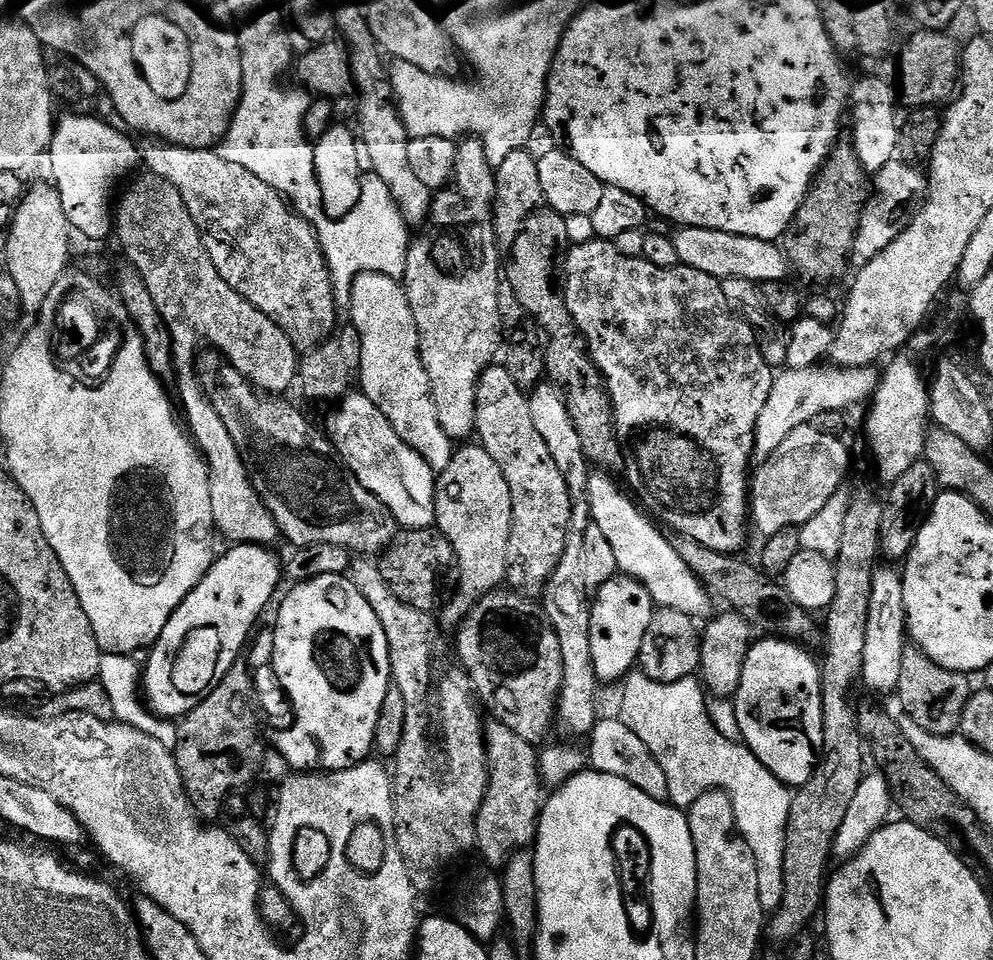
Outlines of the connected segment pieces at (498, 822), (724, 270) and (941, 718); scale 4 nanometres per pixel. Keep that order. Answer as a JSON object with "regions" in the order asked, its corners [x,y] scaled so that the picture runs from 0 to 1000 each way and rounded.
{"regions":[[[[492,753],[486,759],[487,781],[491,788],[491,822],[479,853],[478,886],[495,906],[507,905],[520,888],[539,880],[544,859],[544,844],[548,841],[550,821],[544,810],[541,780],[534,773],[522,769],[514,756]]],[[[682,236],[676,243],[679,260],[683,263],[685,275],[690,279],[707,281],[726,294],[739,290],[751,290],[765,296],[780,292],[794,292],[796,276],[790,259],[784,253],[763,248],[747,248],[743,244],[727,244],[727,240]]],[[[914,673],[911,674],[908,681],[908,702],[904,705],[901,724],[906,725],[906,733],[910,736],[910,742],[914,745],[913,749],[917,753],[928,756],[928,760],[933,760],[942,767],[958,767],[966,764],[969,740],[973,740],[973,731],[977,731],[981,720],[981,714],[975,708],[978,707],[970,700],[958,700],[949,694],[945,694],[927,675]]]]}

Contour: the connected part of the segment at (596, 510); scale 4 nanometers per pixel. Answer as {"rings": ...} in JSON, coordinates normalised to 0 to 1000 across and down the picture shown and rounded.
{"rings":[[[600,490],[593,495],[592,518],[594,519],[596,545],[600,546],[602,552],[606,552],[606,557],[614,564],[614,569],[618,573],[618,582],[622,584],[623,595],[633,600],[635,604],[641,604],[644,608],[651,610],[657,628],[662,634],[683,635],[687,640],[696,642],[702,648],[712,647],[718,641],[719,625],[713,614],[709,611],[709,607],[695,594],[695,590],[691,590],[691,585],[687,585],[687,580],[683,577],[683,573],[679,573],[676,561],[672,557],[668,558],[670,555],[662,549],[657,539],[646,531],[641,522],[627,507],[624,509],[612,496],[615,495],[608,490]]]}

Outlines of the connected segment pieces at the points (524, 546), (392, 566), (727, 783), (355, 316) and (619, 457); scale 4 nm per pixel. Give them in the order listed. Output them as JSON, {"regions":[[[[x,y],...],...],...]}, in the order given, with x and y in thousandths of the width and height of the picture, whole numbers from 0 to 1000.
{"regions":[[[[496,381],[490,383],[486,392],[484,392],[481,402],[479,403],[479,448],[478,453],[483,454],[481,458],[482,466],[489,469],[489,473],[493,473],[493,477],[497,477],[497,481],[502,481],[502,490],[506,490],[506,494],[510,498],[510,506],[514,506],[514,519],[516,520],[516,547],[514,548],[514,565],[510,573],[510,585],[512,586],[512,599],[510,608],[515,616],[529,622],[543,622],[548,616],[548,611],[552,608],[552,603],[558,598],[558,594],[562,590],[562,585],[566,581],[566,577],[570,573],[570,560],[574,552],[574,540],[576,539],[576,516],[570,506],[570,498],[566,494],[566,490],[562,490],[562,481],[558,481],[558,477],[554,473],[550,460],[546,456],[546,452],[542,452],[542,447],[538,445],[538,434],[534,431],[534,419],[532,418],[533,409],[526,407],[518,398],[518,394],[514,394],[514,390],[510,390],[507,381]]],[[[438,549],[412,550],[404,553],[399,564],[382,580],[389,610],[417,635],[438,639],[446,634],[461,608],[461,589],[457,569]]],[[[637,698],[632,701],[626,716],[628,726],[624,729],[622,748],[627,754],[634,756],[634,760],[638,760],[638,765],[642,765],[647,773],[651,773],[655,785],[663,790],[663,798],[667,798],[667,803],[671,806],[673,833],[680,841],[692,844],[699,835],[703,835],[703,831],[707,831],[707,827],[729,825],[735,831],[742,851],[753,850],[751,874],[763,898],[763,935],[770,951],[780,950],[785,945],[790,930],[790,874],[799,831],[794,818],[779,810],[779,806],[775,806],[775,802],[771,802],[771,798],[767,798],[767,794],[763,794],[759,784],[744,770],[736,771],[721,759],[721,754],[713,743],[711,718],[701,704],[692,704],[689,708],[668,713],[659,710],[650,700]]],[[[380,283],[365,285],[354,299],[352,324],[353,341],[363,353],[362,403],[389,431],[401,456],[417,468],[436,492],[447,492],[455,480],[457,460],[445,448],[445,440],[441,440],[441,427],[423,372],[421,340],[417,340],[406,295]]],[[[545,215],[541,221],[534,223],[530,235],[526,235],[526,244],[522,244],[514,259],[513,267],[516,268],[510,271],[510,296],[516,299],[517,310],[541,338],[539,341],[550,355],[547,359],[548,386],[551,395],[568,409],[578,448],[582,448],[582,456],[586,456],[586,469],[597,484],[608,490],[623,489],[627,484],[628,474],[620,456],[620,443],[616,441],[616,417],[612,413],[612,403],[608,401],[608,394],[600,378],[592,372],[591,361],[580,345],[580,338],[576,334],[562,295],[562,280],[572,257],[570,227],[557,217]]]]}

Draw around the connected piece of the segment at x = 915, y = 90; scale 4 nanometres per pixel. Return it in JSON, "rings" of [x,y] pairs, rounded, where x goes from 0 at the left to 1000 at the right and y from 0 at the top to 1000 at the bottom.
{"rings":[[[926,31],[914,42],[906,58],[906,96],[915,114],[943,113],[964,99],[969,82],[969,50],[947,31]]]}

